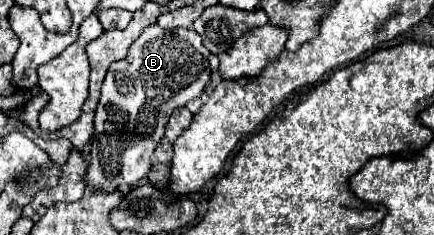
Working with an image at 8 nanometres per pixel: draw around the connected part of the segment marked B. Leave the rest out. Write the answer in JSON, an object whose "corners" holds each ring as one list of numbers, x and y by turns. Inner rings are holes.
{"corners":[[154,24,140,34,124,60,110,66,94,120,94,130,100,138,92,138,84,176,92,194,128,190,150,172,152,154,164,136,170,114,202,96,210,82,208,56,210,52,194,30,164,30],[146,104,150,104,150,112,144,110]]}

